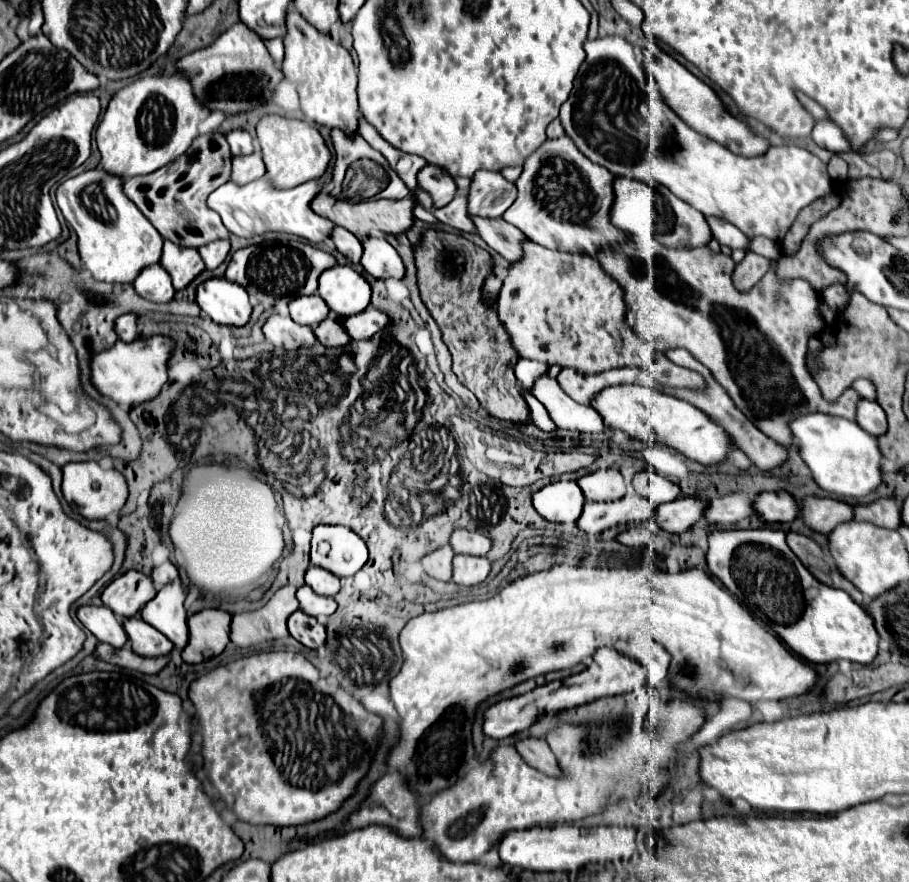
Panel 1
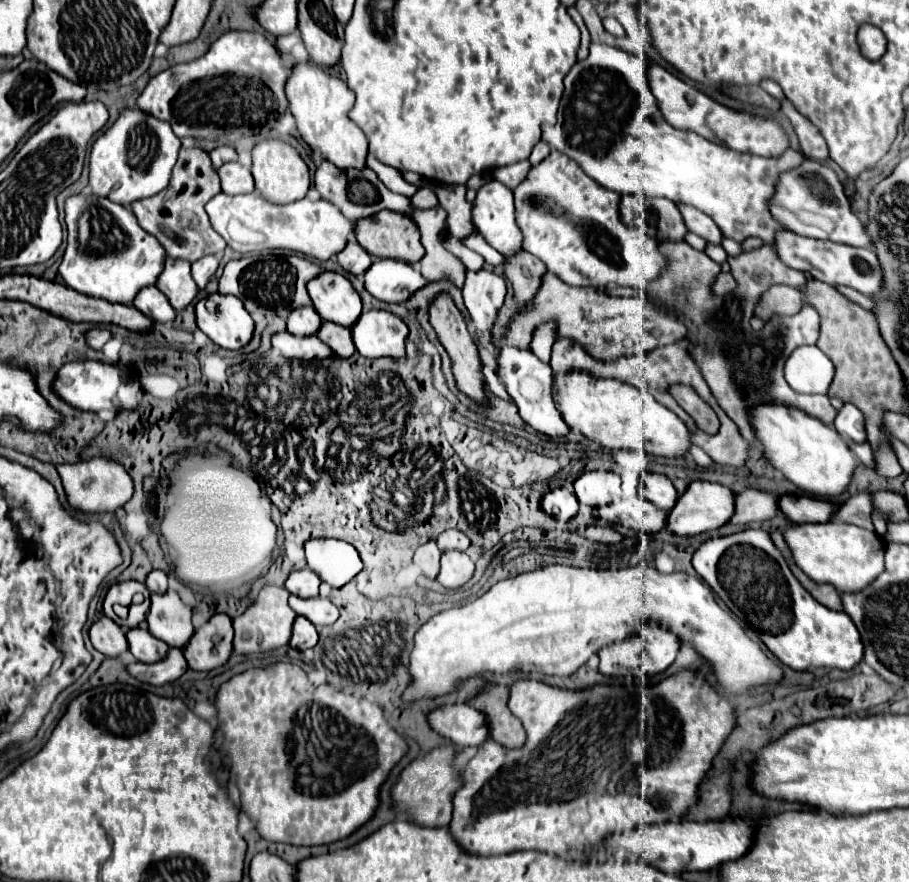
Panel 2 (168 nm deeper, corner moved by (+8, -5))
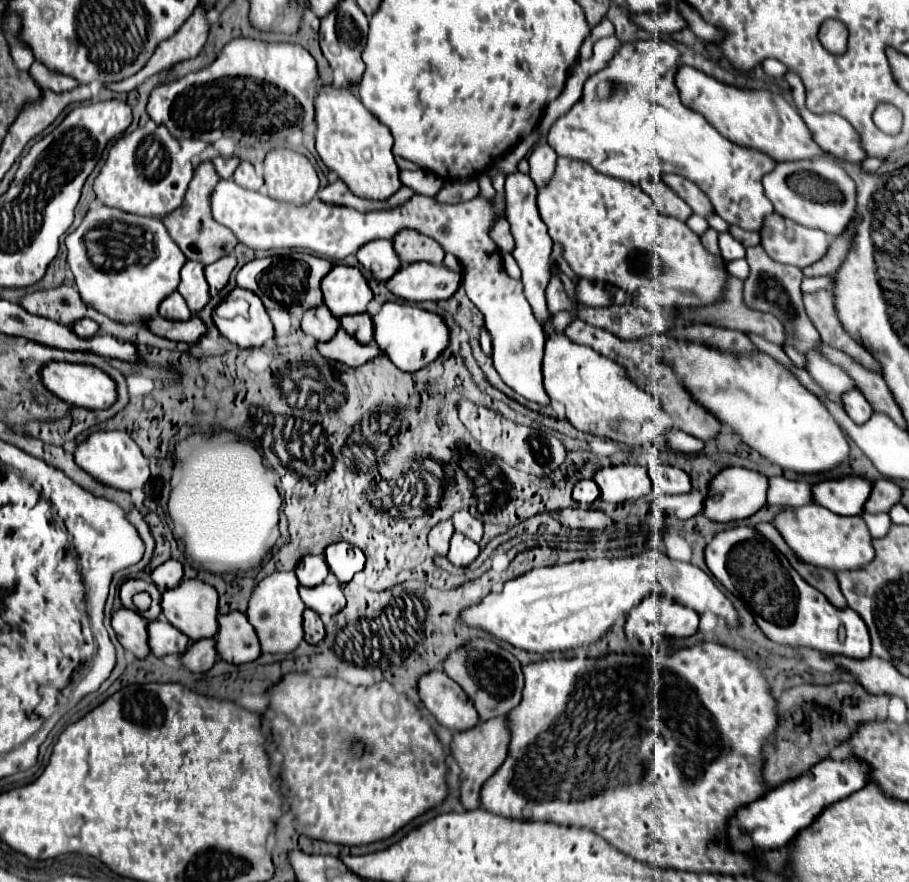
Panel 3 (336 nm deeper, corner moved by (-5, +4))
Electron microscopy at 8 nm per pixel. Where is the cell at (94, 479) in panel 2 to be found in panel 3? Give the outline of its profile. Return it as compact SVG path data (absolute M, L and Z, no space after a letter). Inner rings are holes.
M98 431L92 433L74 453L74 461L78 467L82 467L88 475L92 475L96 481L120 489L120 491L132 491L146 485L150 479L148 459L142 455L140 447L130 439L124 431Z

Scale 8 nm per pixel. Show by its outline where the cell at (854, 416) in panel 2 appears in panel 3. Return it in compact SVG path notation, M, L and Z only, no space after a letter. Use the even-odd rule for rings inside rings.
M856 389L844 393L842 403L844 403L844 411L848 413L848 417L858 425L866 423L866 419L870 419L870 415L874 413L870 403L866 403L866 397Z

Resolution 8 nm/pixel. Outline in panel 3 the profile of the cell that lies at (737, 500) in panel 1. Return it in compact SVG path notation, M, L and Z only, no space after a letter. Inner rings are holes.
M786 477L768 479L768 505L776 507L802 507L812 503L810 485L804 481L790 481Z

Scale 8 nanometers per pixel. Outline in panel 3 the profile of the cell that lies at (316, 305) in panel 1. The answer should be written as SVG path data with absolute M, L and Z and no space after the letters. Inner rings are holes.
M318 305L314 309L308 309L302 317L302 331L312 335L318 341L328 341L334 337L334 333L338 331L340 323L338 319L330 313L330 309L326 305Z

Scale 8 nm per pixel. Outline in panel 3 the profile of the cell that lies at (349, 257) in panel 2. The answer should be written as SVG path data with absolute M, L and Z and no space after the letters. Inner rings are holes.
M378 239L378 241L364 243L364 247L358 249L356 259L360 261L360 265L364 269L372 271L374 277L380 279L380 281L390 279L398 271L398 267L402 265L398 255L392 249L392 243L388 239L386 241Z

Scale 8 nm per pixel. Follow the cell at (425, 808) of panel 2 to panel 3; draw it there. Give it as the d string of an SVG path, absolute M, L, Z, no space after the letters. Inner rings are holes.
M506 717L484 721L470 731L452 735L450 753L460 767L460 777L458 777L460 779L460 803L464 809L476 809L480 805L478 791L482 783L504 763L506 753L508 753L508 741L510 741L510 733L506 727Z

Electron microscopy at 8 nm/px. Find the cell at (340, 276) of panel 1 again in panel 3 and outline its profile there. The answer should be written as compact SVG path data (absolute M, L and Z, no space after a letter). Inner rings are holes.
M334 265L330 273L324 275L322 293L334 317L366 313L374 297L360 269L348 265Z

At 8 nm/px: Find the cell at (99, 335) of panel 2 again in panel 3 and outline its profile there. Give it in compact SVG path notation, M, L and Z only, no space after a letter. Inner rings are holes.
M80 319L80 321L74 323L74 333L76 333L78 337L82 337L82 339L90 339L90 337L96 335L98 331L100 331L100 327L98 327L98 323L92 321L92 319Z

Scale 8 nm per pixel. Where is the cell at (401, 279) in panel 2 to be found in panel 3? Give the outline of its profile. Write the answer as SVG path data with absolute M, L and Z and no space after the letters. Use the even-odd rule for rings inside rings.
M408 263L402 265L384 285L390 293L406 301L442 301L454 295L460 287L460 279L460 273L454 273L444 265Z

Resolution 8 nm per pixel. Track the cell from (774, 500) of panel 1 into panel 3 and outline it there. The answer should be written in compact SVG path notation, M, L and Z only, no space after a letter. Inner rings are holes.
M844 477L838 481L824 481L812 487L814 503L834 511L836 515L858 515L870 495L872 483L862 477Z

